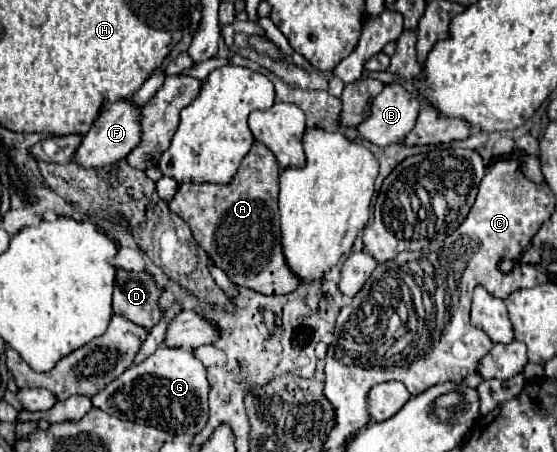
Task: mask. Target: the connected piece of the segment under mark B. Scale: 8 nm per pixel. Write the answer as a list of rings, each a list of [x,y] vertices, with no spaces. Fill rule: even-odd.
[[[386,85],[384,91],[374,97],[366,121],[356,127],[358,135],[378,147],[398,143],[412,131],[418,109],[420,101],[416,95],[402,85]]]

